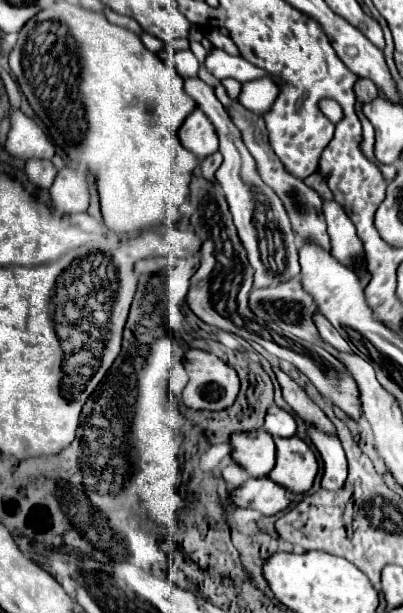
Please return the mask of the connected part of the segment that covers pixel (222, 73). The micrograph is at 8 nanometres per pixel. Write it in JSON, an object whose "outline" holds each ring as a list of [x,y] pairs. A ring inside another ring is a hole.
{"outline":[[[212,48],[206,54],[204,66],[208,68],[210,74],[214,74],[218,80],[224,78],[236,78],[238,82],[248,82],[248,80],[256,80],[256,78],[264,78],[270,76],[266,74],[262,68],[256,68],[254,64],[248,64],[241,55],[232,56],[226,54],[220,48]]]}

